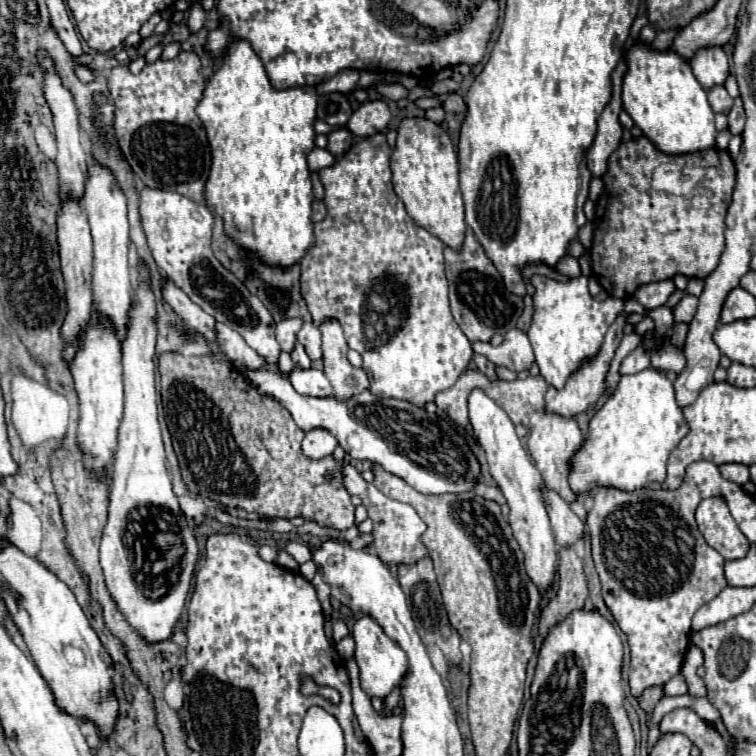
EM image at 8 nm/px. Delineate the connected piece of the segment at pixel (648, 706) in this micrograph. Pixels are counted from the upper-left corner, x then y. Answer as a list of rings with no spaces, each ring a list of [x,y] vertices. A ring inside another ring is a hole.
[[[656,686],[656,688],[648,688],[648,690],[638,698],[638,702],[640,702],[640,706],[642,706],[644,712],[652,712],[654,706],[656,706],[656,702],[658,702],[660,698],[662,698],[662,688]]]

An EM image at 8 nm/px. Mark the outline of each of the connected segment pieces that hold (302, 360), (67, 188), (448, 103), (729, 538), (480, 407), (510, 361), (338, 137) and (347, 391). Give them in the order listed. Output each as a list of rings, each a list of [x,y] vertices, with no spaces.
[[[300,342],[294,344],[294,350],[290,352],[290,356],[298,368],[310,368],[310,358],[308,358],[308,354]]]
[[[38,50],[38,64],[44,70],[44,98],[52,110],[54,116],[54,126],[56,126],[56,144],[58,144],[58,156],[56,156],[56,166],[58,166],[58,178],[60,178],[60,192],[66,196],[76,196],[80,198],[84,192],[84,184],[88,178],[86,166],[88,166],[88,156],[80,144],[80,124],[78,124],[78,108],[74,104],[72,92],[64,86],[62,78],[58,76],[54,68],[54,60],[48,56],[46,50]]]
[[[448,94],[448,98],[444,100],[442,108],[444,108],[446,112],[454,112],[454,114],[466,114],[466,104],[464,104],[462,96],[458,96],[458,94]]]
[[[722,498],[702,500],[696,510],[696,522],[706,542],[725,560],[742,559],[750,550],[750,542],[740,532]]]
[[[474,388],[470,392],[468,412],[470,412],[470,424],[474,430],[474,436],[486,452],[490,474],[494,476],[496,484],[500,486],[502,494],[508,500],[508,506],[510,506],[508,522],[512,526],[516,542],[520,544],[520,548],[524,552],[526,574],[538,586],[540,592],[550,590],[554,576],[556,576],[558,550],[556,550],[556,540],[554,540],[554,534],[552,534],[552,528],[548,522],[548,514],[546,514],[542,498],[540,498],[542,476],[536,470],[536,466],[530,462],[530,458],[526,456],[526,450],[522,448],[508,414],[484,390]]]
[[[520,328],[506,332],[504,342],[500,346],[492,346],[486,342],[474,342],[472,348],[476,354],[486,356],[494,366],[504,366],[512,372],[530,370],[534,364],[532,344],[528,340],[528,334]]]
[[[338,128],[338,130],[328,134],[328,146],[326,148],[328,148],[330,154],[340,156],[340,154],[344,154],[350,148],[350,144],[352,144],[350,130],[348,128]]]
[[[324,318],[314,324],[322,334],[322,352],[324,352],[324,374],[334,386],[334,394],[342,398],[350,398],[370,388],[370,378],[364,370],[356,370],[346,360],[348,344],[342,332],[342,326],[336,318]]]

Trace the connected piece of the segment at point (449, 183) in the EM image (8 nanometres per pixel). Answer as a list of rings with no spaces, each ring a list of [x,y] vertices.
[[[404,118],[398,126],[390,166],[394,190],[404,202],[410,218],[446,246],[460,250],[466,232],[464,202],[458,184],[458,156],[446,130],[428,118]]]

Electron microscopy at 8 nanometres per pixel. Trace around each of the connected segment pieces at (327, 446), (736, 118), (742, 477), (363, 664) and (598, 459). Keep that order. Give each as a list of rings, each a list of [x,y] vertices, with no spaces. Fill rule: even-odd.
[[[310,430],[302,442],[302,452],[308,458],[318,460],[324,456],[330,456],[336,446],[338,446],[338,440],[328,430]]]
[[[736,98],[734,106],[728,114],[728,128],[732,134],[740,134],[744,130],[744,108],[742,108],[742,100]]]
[[[722,464],[720,466],[720,474],[730,480],[730,482],[736,482],[740,486],[744,486],[748,482],[748,466],[746,464]]]
[[[364,614],[354,622],[352,628],[352,636],[356,640],[356,662],[360,668],[360,680],[362,680],[362,688],[366,690],[368,696],[378,696],[384,698],[390,694],[390,690],[400,684],[402,676],[406,674],[406,654],[404,650],[384,634],[384,630],[378,626],[378,622],[370,616]]]
[[[650,366],[638,374],[630,374],[630,376],[620,378],[616,392],[592,416],[586,442],[576,452],[576,456],[572,460],[570,486],[576,492],[592,490],[598,486],[614,486],[614,488],[626,490],[626,492],[632,492],[632,490],[642,488],[650,482],[664,482],[666,462],[668,462],[670,452],[674,452],[674,446],[678,446],[678,442],[690,432],[690,428],[686,426],[686,418],[682,414],[682,408],[676,402],[674,380],[676,380],[676,374],[668,374],[668,372],[654,368],[654,366]]]

